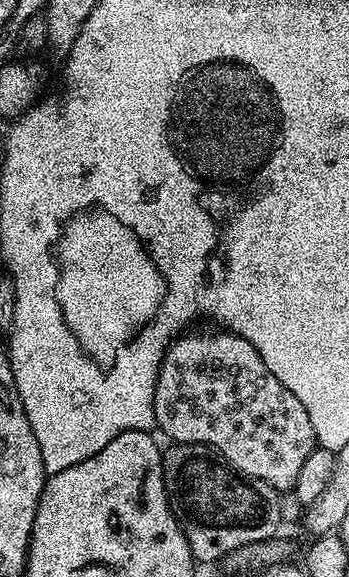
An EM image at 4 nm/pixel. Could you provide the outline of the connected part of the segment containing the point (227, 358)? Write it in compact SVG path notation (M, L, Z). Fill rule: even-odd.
M224 328L197 329L174 337L163 356L155 384L153 411L156 429L161 429L170 438L170 443L209 447L244 477L263 480L278 492L292 491L299 468L303 468L303 460L307 460L319 442L315 428L311 428L307 408L303 408L283 384L279 384L267 364L263 364L263 356L259 356L243 336Z

